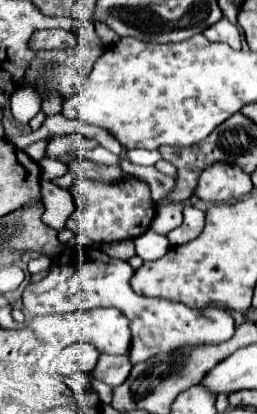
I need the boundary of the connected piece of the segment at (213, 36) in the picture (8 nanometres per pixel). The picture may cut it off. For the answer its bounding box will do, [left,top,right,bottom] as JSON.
[203,17,241,49]

